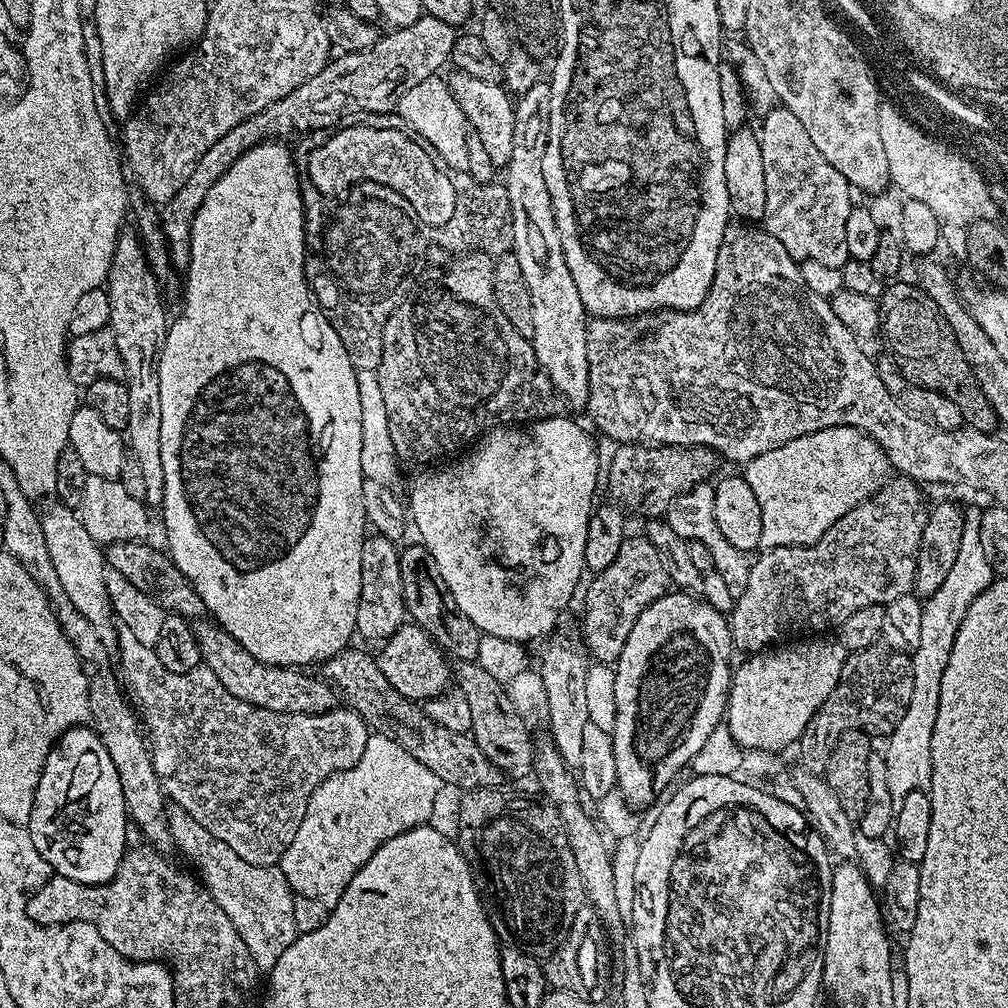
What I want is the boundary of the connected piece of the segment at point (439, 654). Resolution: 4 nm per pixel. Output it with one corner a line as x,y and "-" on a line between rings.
406,622
392,635
383,641
381,652
378,652
378,663
382,674
406,698
423,702
431,696
438,696
450,684
450,664
439,644
428,635
428,631
419,628
414,622

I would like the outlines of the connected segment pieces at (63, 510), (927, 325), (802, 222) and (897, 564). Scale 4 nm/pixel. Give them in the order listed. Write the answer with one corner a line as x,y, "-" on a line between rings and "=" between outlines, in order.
53,503
53,508
43,509
40,521
42,534
46,534
46,550
50,550
50,562
58,573
58,582
74,607
97,630
104,630
108,619
113,619
112,604
106,594
106,556
101,545
90,536
81,517
69,505
=
892,282
885,287
879,306
882,317
882,337
884,336
885,342
888,343
888,348
892,351
889,352
891,359
895,360
896,367
900,369
904,379
909,385
941,392
946,398
950,398
950,402
954,402
954,406
959,406
960,400
985,400
986,394
982,394
971,366
966,362
966,358
962,358
962,350
958,350
958,342
946,318
942,318
938,306
934,306
934,302
925,294
919,283
896,283
900,282
=
771,108
759,121
762,174
766,174
766,210
763,227
797,262
813,260
825,266
843,268
849,259
844,254
846,218
854,207
853,189
848,180
822,158
822,150
810,142
806,126
798,122
789,108
=
896,478
884,492
873,500
864,500
860,505
849,507
846,514
838,517
831,526
812,544
791,544
761,551
760,557
751,561
750,578
746,590
735,597
730,613
732,642
744,654
762,652
789,638
801,634
824,634
827,628
835,629
854,610
862,606
883,604
887,606
900,595
913,591
917,583
916,560
919,558
919,544
923,528
927,524
929,505
924,505
921,485
907,478

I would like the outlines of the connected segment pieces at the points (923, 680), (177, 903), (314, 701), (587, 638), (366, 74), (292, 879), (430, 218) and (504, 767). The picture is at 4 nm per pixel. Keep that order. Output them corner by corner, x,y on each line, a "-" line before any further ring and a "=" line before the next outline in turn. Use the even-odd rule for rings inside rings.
965,511
963,515
964,533
954,566
946,580
931,593
932,597
923,601
922,636
910,656
914,678
910,706
906,706
902,722
898,722
898,726
891,729
889,736
892,737
888,740
888,749
883,749
882,752
884,760
892,760
892,764
886,764
886,768
892,768
892,772
900,772
900,780
896,780
896,784
908,784
911,792
927,789
932,782
930,738
934,734
934,718
938,718
938,694
942,690
942,674
946,670
958,626
962,618
966,618
970,602
974,602
978,594
985,592
994,579
990,555
984,549
982,539
982,516
969,511
=
152,846
143,847
129,847
118,866
116,877
105,884
83,884
74,882
74,878
49,875
45,884
28,898
26,914
44,928
86,922
94,926
94,930
98,930
98,934
102,934
114,950
120,948
118,954
128,952
126,959
137,962
163,962
172,973
172,981
180,980
180,984
188,984
188,980
228,980
228,976
224,976
224,968
220,968
224,960
216,960
216,956
250,956
246,942
242,942
242,934
238,934
234,922
226,918
222,906
196,888
197,877
191,871
183,872
178,865
171,864
160,853
163,851
=
211,618
195,621
192,633
198,640
198,650
202,663
209,667
214,678
242,702
258,706
262,710
275,712
301,712
302,714
322,714
331,712
338,704
338,693
327,680
319,675
307,676
307,671
295,668
277,668
254,658
244,649
221,624
=
643,535
625,539
622,550
618,550
618,558
606,566
606,570
595,573
591,577
592,585
584,596
584,644
587,655
597,664
615,665
622,654
622,646
626,646
626,638
630,638
630,630
634,630
634,622
638,622
646,609
658,598
666,595
670,581
662,566
662,558
658,558
658,550
=
422,14
418,21
407,28
398,28
381,35
372,49
364,52
347,52
329,59
326,67
308,78
285,98
266,106
258,114
244,119
238,126
214,142
202,154
186,184
172,199
165,203
160,213
160,226
165,239
176,255
186,260
192,253
192,220
210,188
242,154
257,145
288,140
290,136
320,130
332,125
336,116
346,108
358,108
359,113
384,113
393,111
398,104
397,94
403,89
412,89
420,82
437,75
440,68
449,63
457,29
441,19
-
397,91
397,92
396,92
=
369,735
366,750
354,766
335,772
316,787
306,814
278,867
296,896
314,898
330,910
342,898
350,878
390,838
429,823
442,781
418,758
406,754
388,736
=
359,124
359,126
348,126
338,131
316,147
308,156
306,172
321,197
343,197
360,183
390,186
406,198
422,222
432,226
443,226
454,211
456,194
453,185
446,177
445,169
427,151
429,152
429,149
421,141
403,129
380,129
=
470,660
455,661
454,684
470,705
470,735
475,740
478,750
482,750
482,754
505,777
513,776
516,780
522,779
523,776
531,777
534,739
532,740
531,734
528,733
529,722
515,709
509,689
491,674
486,674
486,670
482,670
480,664

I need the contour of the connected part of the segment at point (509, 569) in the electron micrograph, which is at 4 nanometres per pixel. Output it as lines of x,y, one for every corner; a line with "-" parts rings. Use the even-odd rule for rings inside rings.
567,415
550,416
529,423
527,426
505,426
492,428
485,432
463,453
461,460
452,460
445,468
436,468
425,476
420,476
412,484
412,493
406,496
406,508
410,520
416,523
419,543
430,550
430,558
438,562
435,575
449,596
474,622
474,626
483,635
502,638
503,640
519,640
529,642
544,636
560,620
560,611
572,600
576,587
580,584
580,575
585,575
584,551
586,550
586,526
592,517
594,501
592,495
596,492
596,483
602,480
602,460
596,453
596,444
592,436
580,424
567,420

